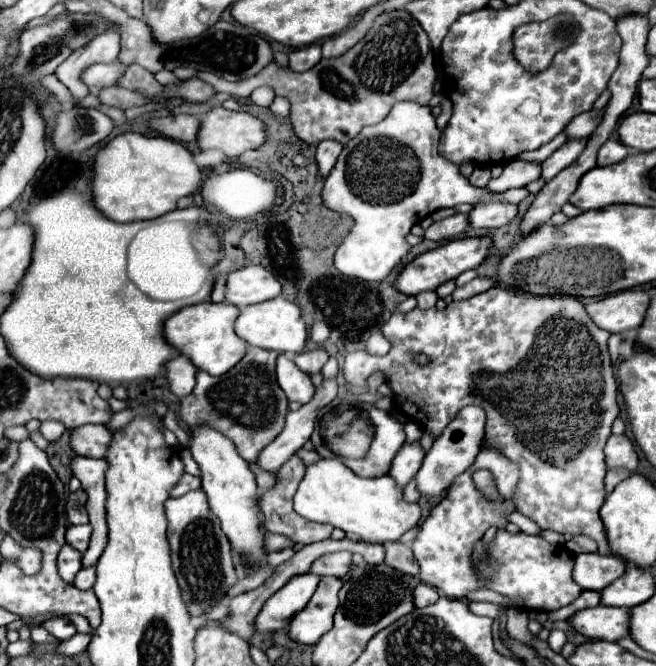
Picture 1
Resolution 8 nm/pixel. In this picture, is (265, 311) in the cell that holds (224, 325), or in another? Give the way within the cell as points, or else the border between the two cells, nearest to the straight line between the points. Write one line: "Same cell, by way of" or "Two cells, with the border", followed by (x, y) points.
Two cells, with the border (241, 309), (239, 318), (236, 320), (234, 328), (236, 334), (240, 338), (243, 338), (249, 345)

